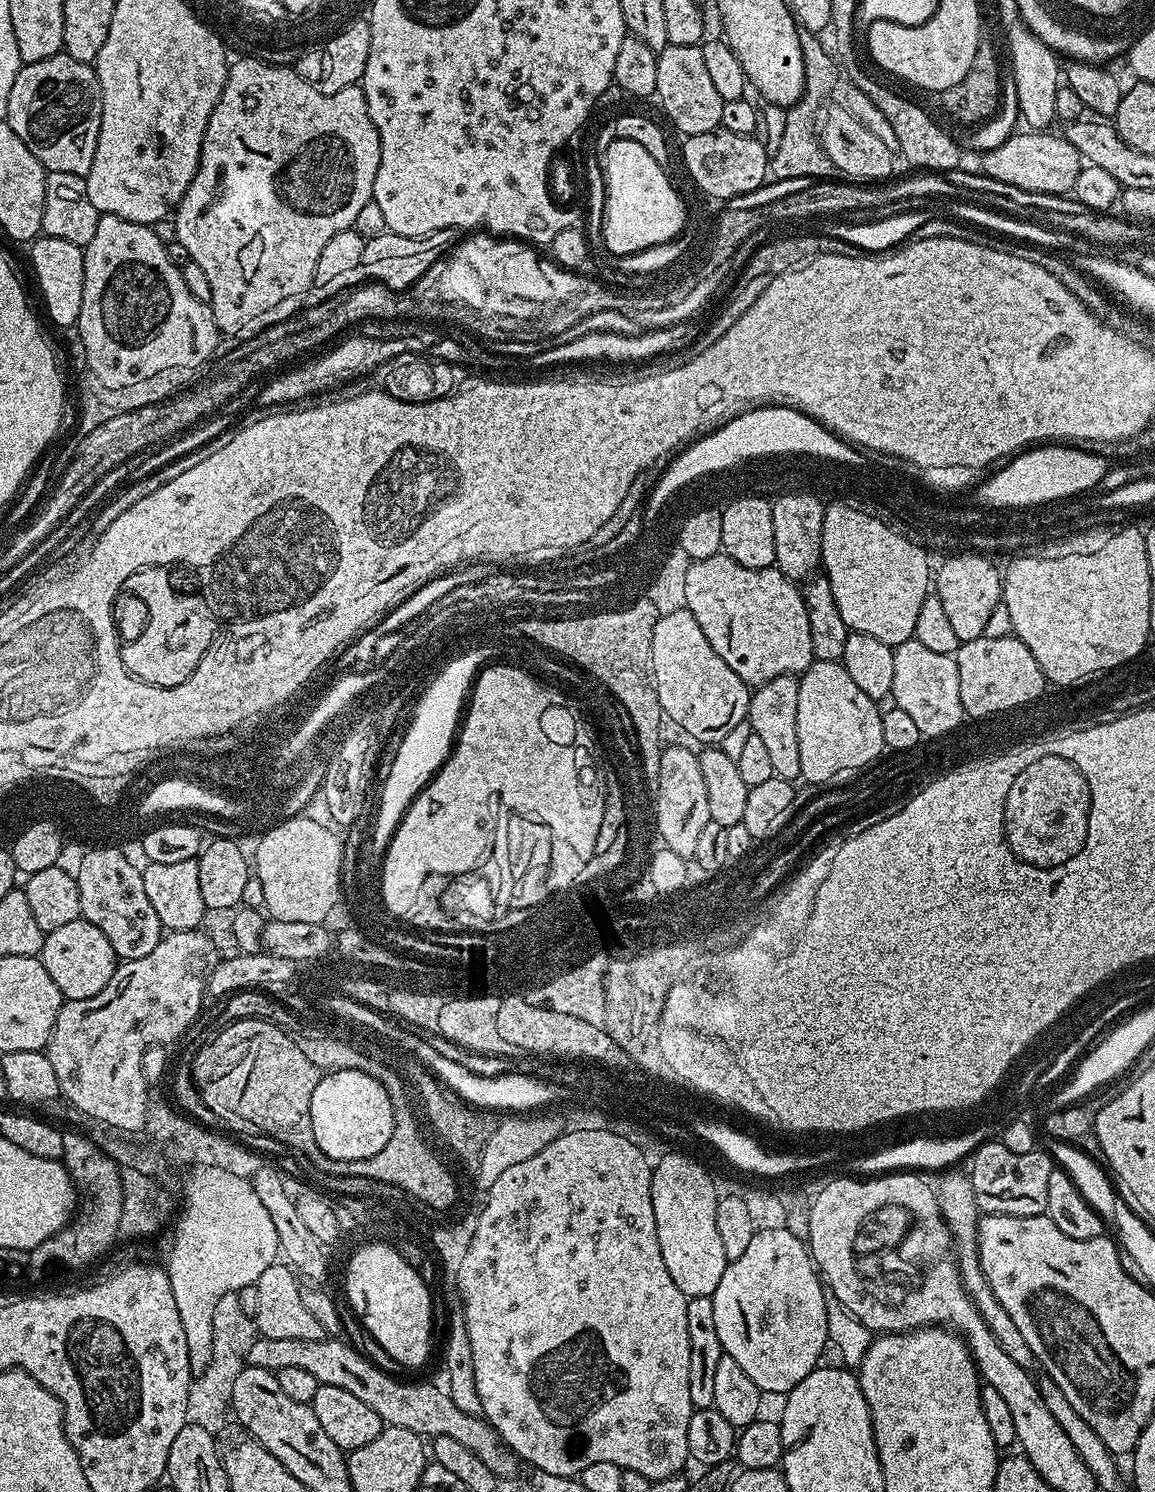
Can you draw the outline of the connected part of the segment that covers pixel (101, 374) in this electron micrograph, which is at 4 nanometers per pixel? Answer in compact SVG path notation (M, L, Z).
M117 216L100 217L94 238L84 247L82 310L76 319L84 360L88 363L86 368L95 380L102 379L115 387L132 384L141 377L160 372L160 368L172 368L172 364L184 364L184 368L197 365L201 369L207 365L207 360L222 343L222 337L216 329L211 307L198 302L198 298L186 290L180 270L181 265L170 262L170 254L151 226L126 222L126 218Z

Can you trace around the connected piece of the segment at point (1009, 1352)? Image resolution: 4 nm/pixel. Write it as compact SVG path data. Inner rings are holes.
M952 1170L947 1173L944 1180L944 1189L939 1189L940 1213L943 1214L945 1222L948 1223L948 1229L953 1234L955 1247L958 1249L958 1263L960 1266L960 1281L966 1290L966 1294L974 1302L974 1306L982 1314L982 1318L990 1326L994 1338L998 1338L998 1346L1013 1362L1018 1362L1018 1366L1032 1370L1037 1367L1034 1354L1030 1346L1026 1346L1026 1338L1022 1338L1022 1333L1018 1326L1014 1326L1014 1321L1006 1310L1002 1310L1002 1304L998 1298L994 1298L994 1290L990 1290L990 1282L986 1282L986 1274L982 1274L982 1266L978 1258L976 1249L976 1227L980 1225L981 1210L976 1205L974 1198L974 1186L967 1175L964 1176L960 1170Z

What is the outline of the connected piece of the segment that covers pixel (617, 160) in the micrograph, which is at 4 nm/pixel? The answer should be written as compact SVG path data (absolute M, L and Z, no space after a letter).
M617 138L610 140L604 152L602 151L605 188L602 226L604 226L604 248L609 252L609 257L632 255L636 251L646 250L647 247L658 246L659 243L671 242L682 232L686 221L684 204L676 193L677 185L668 177L665 168L650 156L645 147L637 142Z

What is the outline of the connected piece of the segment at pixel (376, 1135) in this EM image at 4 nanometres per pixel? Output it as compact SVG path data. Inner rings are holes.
M338 1070L332 1080L324 1080L315 1088L316 1100L313 1117L316 1120L316 1136L324 1144L324 1152L332 1152L340 1160L365 1160L374 1158L394 1130L395 1114L387 1090L370 1073L359 1070Z

